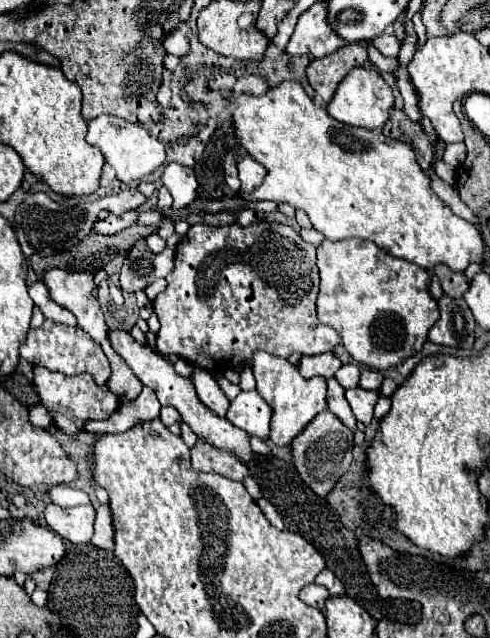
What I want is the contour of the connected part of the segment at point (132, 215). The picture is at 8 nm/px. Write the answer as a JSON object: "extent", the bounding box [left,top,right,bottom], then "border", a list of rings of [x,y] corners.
{"extent":[93,209,139,235],"border":[[[139,209],[127,211],[127,213],[119,215],[119,217],[109,213],[103,221],[97,221],[93,229],[95,229],[97,233],[103,233],[103,235],[113,235],[113,233],[119,233],[119,231],[131,227],[131,225],[137,221],[137,217],[139,217]]]}

